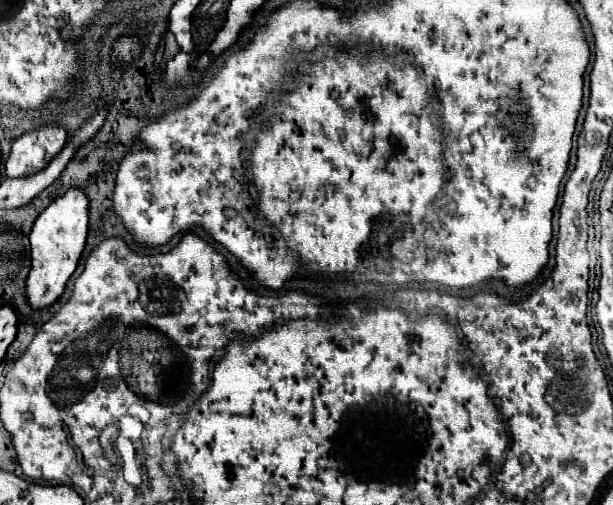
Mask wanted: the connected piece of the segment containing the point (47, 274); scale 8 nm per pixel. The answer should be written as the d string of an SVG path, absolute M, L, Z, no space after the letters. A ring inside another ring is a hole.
M70 188L36 218L30 232L32 270L26 280L26 294L32 308L44 308L56 302L76 270L88 236L88 204L88 196L80 188Z

